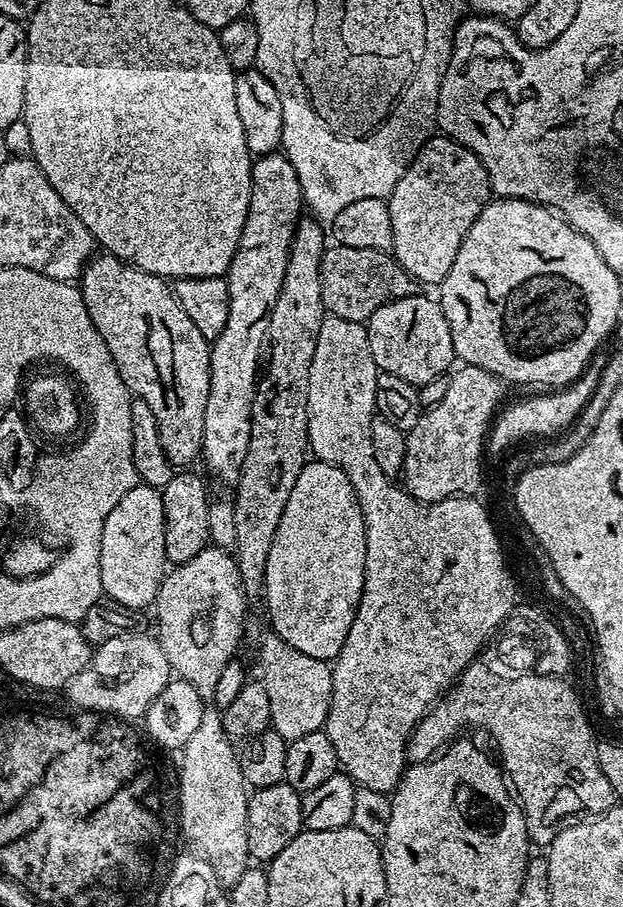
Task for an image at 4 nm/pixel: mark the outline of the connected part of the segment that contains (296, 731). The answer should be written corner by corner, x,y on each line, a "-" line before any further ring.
265,631
259,637
260,676
270,697
271,731
289,742
323,729
332,701
332,664
327,660
310,658
294,650
277,632

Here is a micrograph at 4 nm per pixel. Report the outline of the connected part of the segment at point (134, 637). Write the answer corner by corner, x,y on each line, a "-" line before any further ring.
133,630
95,645
88,672
72,683
72,697
88,707
112,708
124,720
136,722
148,713
150,702
162,694
173,676
159,639
155,635
143,636
140,630

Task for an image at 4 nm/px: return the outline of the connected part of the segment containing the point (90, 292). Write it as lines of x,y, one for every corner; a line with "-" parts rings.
107,254
93,255
88,265
84,268
83,274
80,275
78,287
82,298
86,302
86,314
90,314
90,322
94,322
94,326
98,330
98,334
102,334
102,342
106,342
106,350
110,350
110,358
114,358
114,366
118,366
118,374
122,378
122,382
126,382
129,392
133,397
142,399
146,402
146,406
150,406
150,410
154,413
154,422
158,422
158,438
162,438
162,450
166,452
166,458
174,466
192,466
197,463
200,456
200,447
202,446
202,426
206,423
206,394
210,394
210,344
209,341
197,334
191,336
171,336
168,332
163,332
160,328
192,328
192,322
189,315
182,310
179,301
176,298
173,289
170,287
169,281
162,276
155,276
146,270
136,268
132,264
127,264
125,260
120,260
117,256

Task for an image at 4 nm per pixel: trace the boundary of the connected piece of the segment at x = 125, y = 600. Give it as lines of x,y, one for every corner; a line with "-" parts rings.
136,484
130,494
125,494
118,506
110,510
106,526
102,526
102,546
100,547
100,573
104,596
112,604
120,604
129,610
155,605
156,595
166,575
166,526
164,507
160,497
161,489
151,488
149,484

